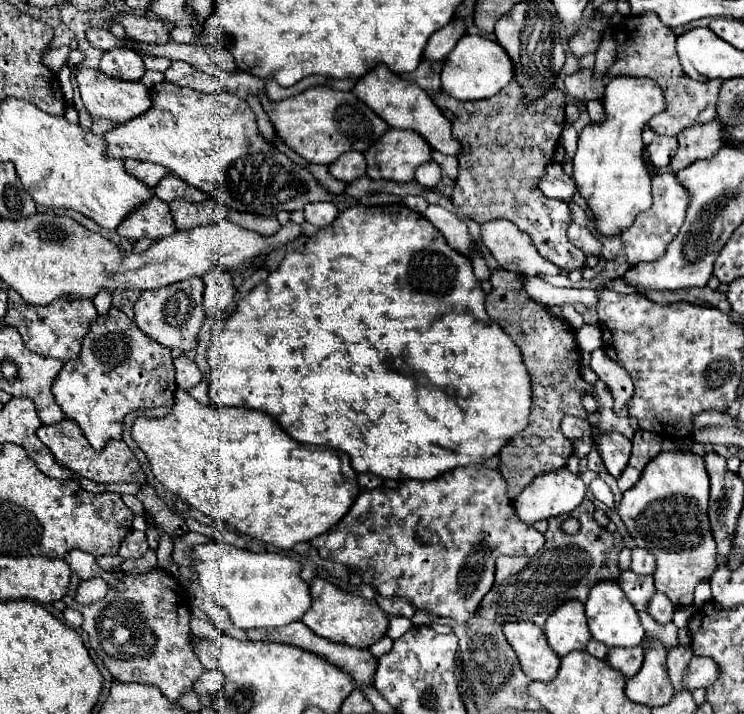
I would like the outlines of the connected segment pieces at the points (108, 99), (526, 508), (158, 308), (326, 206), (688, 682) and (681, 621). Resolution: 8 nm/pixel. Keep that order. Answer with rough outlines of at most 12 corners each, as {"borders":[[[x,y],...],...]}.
{"borders":[[[75,69],[93,117],[115,125],[151,109],[149,89]],[[569,469],[533,479],[513,499],[533,525],[571,513],[585,497]],[[203,281],[143,291],[137,327],[189,353],[205,321]],[[309,203],[305,219],[327,227],[337,219],[335,203]],[[697,657],[687,665],[687,689],[711,687],[719,667],[711,657]],[[681,607],[673,615],[679,629],[687,629],[695,607]]]}

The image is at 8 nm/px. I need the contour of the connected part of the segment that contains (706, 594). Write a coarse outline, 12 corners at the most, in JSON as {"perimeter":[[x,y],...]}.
{"perimeter":[[703,581],[695,589],[695,607],[711,601],[709,583]]}

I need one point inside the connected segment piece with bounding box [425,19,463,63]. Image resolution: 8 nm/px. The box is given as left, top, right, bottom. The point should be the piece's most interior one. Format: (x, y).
(440, 43)

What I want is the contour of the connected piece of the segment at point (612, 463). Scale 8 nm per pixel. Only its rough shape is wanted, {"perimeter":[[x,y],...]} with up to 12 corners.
{"perimeter":[[593,427],[593,443],[611,477],[629,463],[631,441]]}

